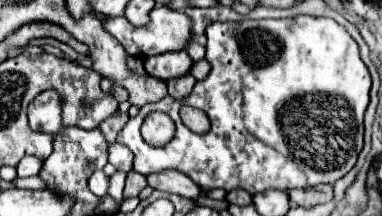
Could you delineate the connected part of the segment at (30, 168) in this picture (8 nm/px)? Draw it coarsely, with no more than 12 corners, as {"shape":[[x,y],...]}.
{"shape":[[26,156],[16,166],[18,176],[36,176],[42,160]]}

